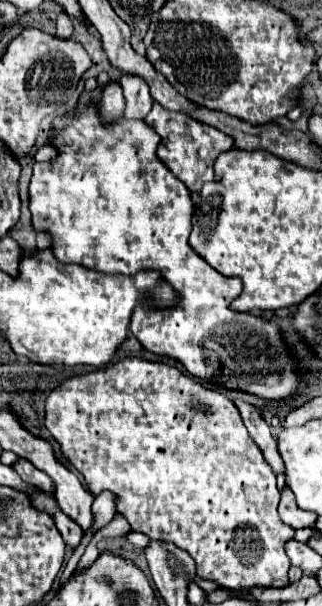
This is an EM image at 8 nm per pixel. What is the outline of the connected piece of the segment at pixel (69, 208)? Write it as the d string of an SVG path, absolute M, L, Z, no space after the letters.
M98 90L88 110L84 110L78 118L72 118L72 112L74 110L54 118L54 126L60 134L52 140L52 144L58 146L60 156L54 162L34 164L30 180L32 224L36 230L48 230L54 236L54 256L60 262L74 262L104 274L158 270L160 276L178 292L178 304L172 308L152 308L146 296L136 304L130 330L146 350L176 358L192 376L216 386L244 390L264 400L286 400L294 396L298 388L296 364L288 358L276 324L264 322L254 314L232 312L228 304L242 290L242 280L222 276L188 244L194 202L190 198L190 190L166 168L166 164L162 164L162 160L158 160L156 148L160 136L154 128L150 128L144 120L128 118L122 118L112 126L102 124L98 114Z

